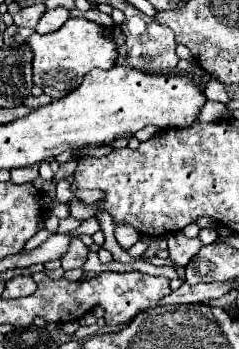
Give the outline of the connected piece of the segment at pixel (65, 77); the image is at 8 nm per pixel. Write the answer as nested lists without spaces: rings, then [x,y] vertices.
[[[69,19],[59,31],[39,35],[33,33],[25,45],[31,47],[33,53],[33,81],[37,87],[41,87],[43,93],[51,95],[53,99],[65,97],[69,91],[73,91],[83,75],[87,75],[91,69],[109,69],[117,61],[117,45],[111,37],[103,35],[103,27],[87,21],[87,19]]]

